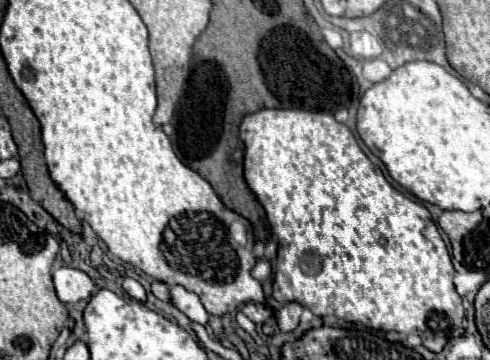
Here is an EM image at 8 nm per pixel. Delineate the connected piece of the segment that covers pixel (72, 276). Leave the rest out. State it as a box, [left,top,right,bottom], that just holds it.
[52,267,94,303]

